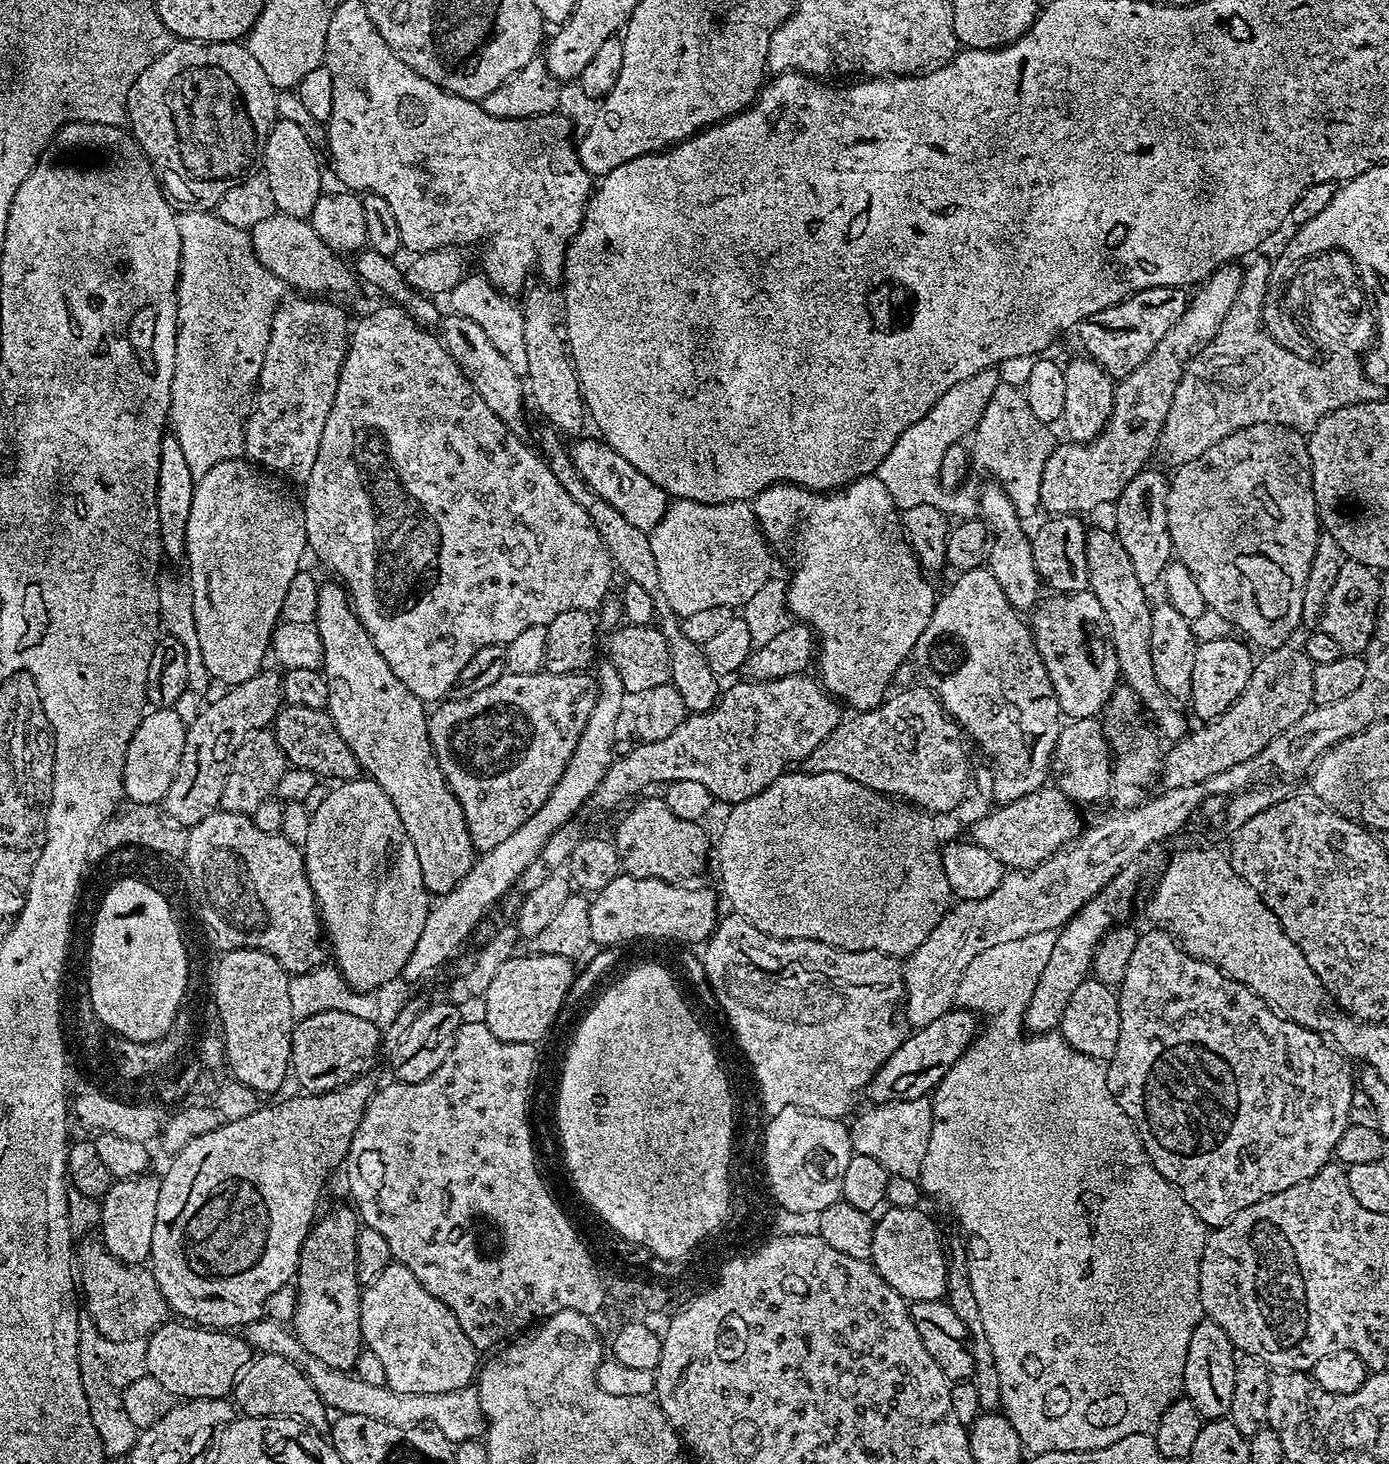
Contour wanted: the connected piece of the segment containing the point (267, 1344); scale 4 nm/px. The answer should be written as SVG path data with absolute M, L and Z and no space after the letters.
M267 1318L256 1320L243 1329L242 1335L248 1347L257 1353L270 1356L278 1355L294 1362L304 1373L304 1377L314 1386L318 1398L322 1398L324 1407L336 1414L362 1414L366 1418L378 1418L378 1422L390 1422L390 1426L428 1425L441 1432L453 1445L467 1440L480 1440L486 1432L484 1411L480 1405L480 1394L475 1387L460 1388L457 1392L436 1394L434 1396L410 1396L398 1394L387 1386L369 1386L367 1382L357 1380L355 1375L339 1372L318 1362L285 1325Z

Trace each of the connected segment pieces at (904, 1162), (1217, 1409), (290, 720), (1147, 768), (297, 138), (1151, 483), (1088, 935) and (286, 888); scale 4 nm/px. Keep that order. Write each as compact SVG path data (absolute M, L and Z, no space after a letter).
M925 1098L923 1100L903 1100L893 1104L881 1104L869 1107L869 1112L864 1112L856 1121L851 1121L850 1131L852 1134L852 1151L857 1156L874 1158L878 1166L887 1170L889 1176L901 1176L916 1180L919 1177L924 1159L930 1146L932 1137L932 1101Z
M1201 1319L1190 1334L1190 1350L1186 1350L1183 1395L1198 1410L1205 1421L1222 1420L1231 1413L1234 1402L1234 1374L1238 1353L1236 1347L1226 1338L1226 1330L1212 1320Z
M303 706L281 707L270 724L285 761L300 770L316 775L320 780L347 782L357 779L362 772L360 763L346 746L343 739L333 731L334 725L323 711Z
M1118 686L1114 689L1111 697L1105 704L1100 718L1105 738L1108 740L1108 747L1111 748L1112 761L1112 783L1124 788L1144 788L1152 779L1157 779L1162 768L1162 744L1161 737L1155 727L1145 718L1142 713L1142 706L1139 700L1126 686Z
M277 119L268 130L268 137L265 140L263 137L262 140L265 180L263 183L266 185L266 195L271 207L281 216L309 217L314 202L322 194L320 168L316 165L313 141L300 126L284 119Z
M1145 470L1139 472L1134 478L1130 478L1130 482L1126 482L1122 494L1114 501L1114 508L1116 508L1114 535L1119 540L1122 550L1126 550L1126 554L1130 556L1130 566L1134 568L1138 582L1145 586L1151 586L1155 580L1157 583L1163 577L1164 568L1174 556L1172 539L1168 533L1168 486L1169 481L1162 473Z
M1136 868L1122 869L1094 899L1083 906L1057 931L1050 960L1034 988L1031 1001L1025 1015L1025 1027L1035 1035L1055 1031L1065 1014L1066 1003L1077 990L1081 982L1088 978L1093 957L1100 941L1119 922L1124 922L1132 912L1132 899L1136 896Z
M213 810L210 817L186 842L192 880L196 880L196 888L200 888L196 896L200 896L200 904L208 908L208 916L216 916L216 920L224 920L224 924L232 924L232 928L244 928L244 944L252 944L253 950L260 950L274 958L274 962L278 962L278 966L288 974L321 967L323 960L320 959L324 952L320 949L322 934L318 909L308 888L308 877L304 874L301 849L283 840L280 834L258 831L247 815Z

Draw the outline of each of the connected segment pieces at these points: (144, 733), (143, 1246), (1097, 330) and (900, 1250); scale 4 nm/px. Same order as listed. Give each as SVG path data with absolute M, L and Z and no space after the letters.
M152 710L149 716L141 722L135 729L131 729L126 741L126 747L122 752L124 760L124 780L122 776L122 792L129 796L131 803L136 806L156 805L161 803L166 794L166 790L172 781L172 772L176 769L176 758L180 741L182 739L182 722L175 716L172 710Z
M152 1175L135 1176L131 1180L116 1180L99 1201L101 1210L99 1239L110 1256L125 1262L144 1262L151 1257L154 1214L158 1210L160 1189L160 1176Z
M1147 288L1078 322L1074 329L1076 344L1084 351L1081 353L1091 357L1109 377L1123 378L1150 355L1154 346L1158 346L1166 330L1170 330L1170 326L1174 326L1176 319L1184 313L1185 307L1185 289Z
M889 1207L887 1211L884 1217L876 1220L870 1261L872 1267L897 1294L909 1302L944 1300L948 1262L946 1248L935 1222L924 1213L923 1207Z

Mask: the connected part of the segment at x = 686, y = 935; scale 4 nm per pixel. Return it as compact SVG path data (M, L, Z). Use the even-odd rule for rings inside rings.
M621 874L614 878L614 882L610 882L610 886L606 886L606 890L602 890L601 892L595 893L591 897L590 903L588 905L588 909L590 910L590 934L592 935L592 944L596 946L621 946L620 944L624 944L627 940L681 940L682 943L688 944L684 946L696 946L692 944L699 945L701 942L707 941L708 937L712 935L712 931L716 929L716 925L718 923L718 915L716 916L716 896L711 892L708 888L684 888L688 886L681 886L676 882L669 882L667 880L654 880L652 878L638 878L637 876L629 876L627 874Z

